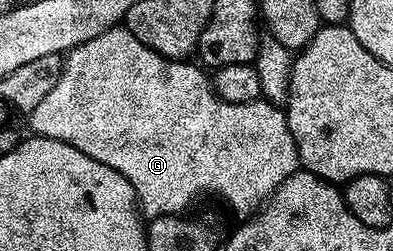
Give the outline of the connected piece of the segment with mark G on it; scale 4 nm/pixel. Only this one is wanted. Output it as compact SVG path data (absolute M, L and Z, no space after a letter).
M124 27L103 31L103 35L95 35L95 39L87 39L87 43L64 54L59 83L55 83L55 88L44 97L43 103L39 103L39 107L35 107L32 113L28 114L27 121L33 128L30 130L38 137L59 139L59 143L67 143L75 147L75 151L83 151L83 155L91 155L91 159L97 160L98 163L107 163L111 171L119 171L119 175L123 175L123 179L127 179L127 183L135 187L138 206L146 218L175 217L184 214L185 208L192 201L199 200L204 193L222 197L235 212L245 213L241 215L256 214L273 196L275 190L299 169L295 139L285 118L285 110L264 99L251 103L227 103L213 88L210 74L200 64L192 65L193 63L189 59L172 61L169 57L151 51L143 43L139 43L139 39L135 39L135 35L131 35L131 31Z

